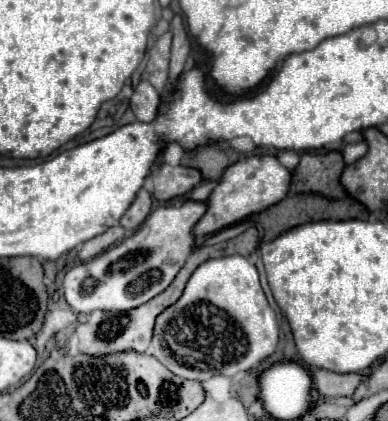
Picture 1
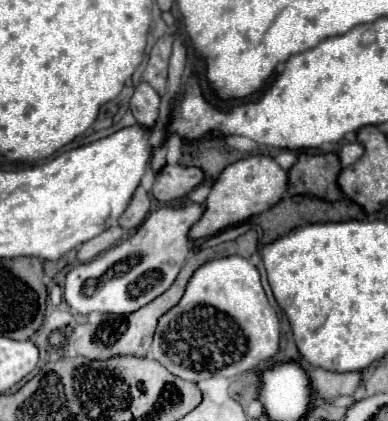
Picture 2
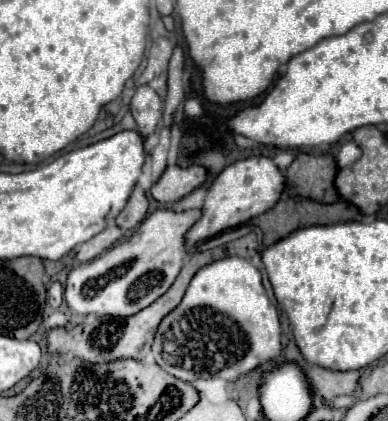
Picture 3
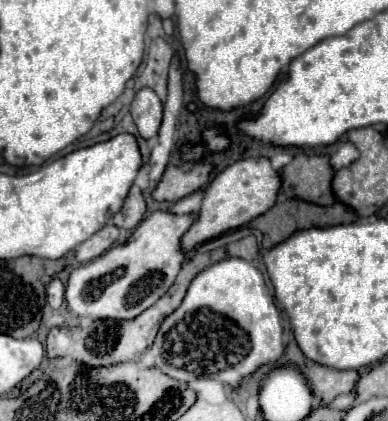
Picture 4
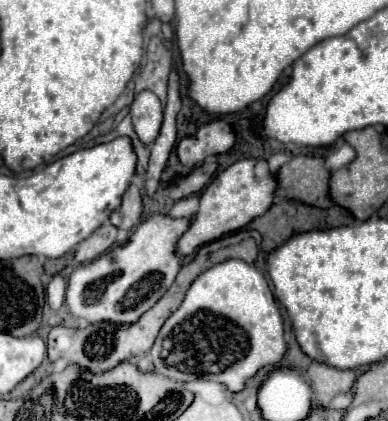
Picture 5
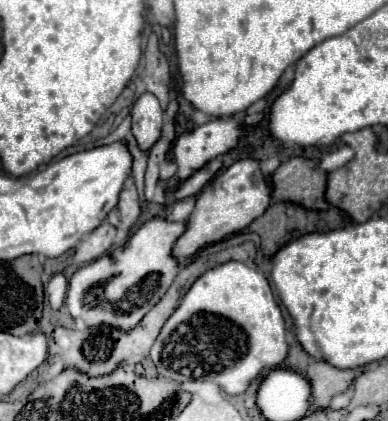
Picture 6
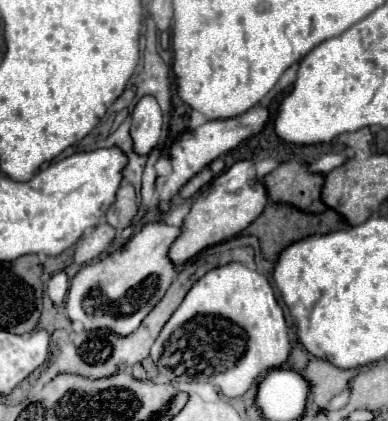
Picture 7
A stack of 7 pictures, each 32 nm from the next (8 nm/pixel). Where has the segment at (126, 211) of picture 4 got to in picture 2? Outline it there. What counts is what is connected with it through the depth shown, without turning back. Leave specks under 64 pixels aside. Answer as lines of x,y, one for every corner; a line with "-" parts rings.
138,186
132,200
130,200
130,204
128,204
128,208
118,218
118,224
124,230
134,230
134,228
138,228
142,224
148,210
150,210
150,198
148,198
146,190
142,186

